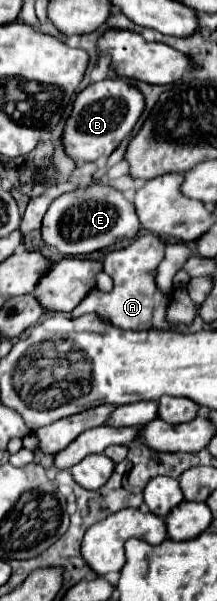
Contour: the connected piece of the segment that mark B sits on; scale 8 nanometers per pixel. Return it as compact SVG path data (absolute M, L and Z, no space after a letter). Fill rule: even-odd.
M106 79L92 83L74 101L74 109L66 121L64 145L66 153L76 161L96 161L110 153L128 137L144 111L144 95L126 79Z

